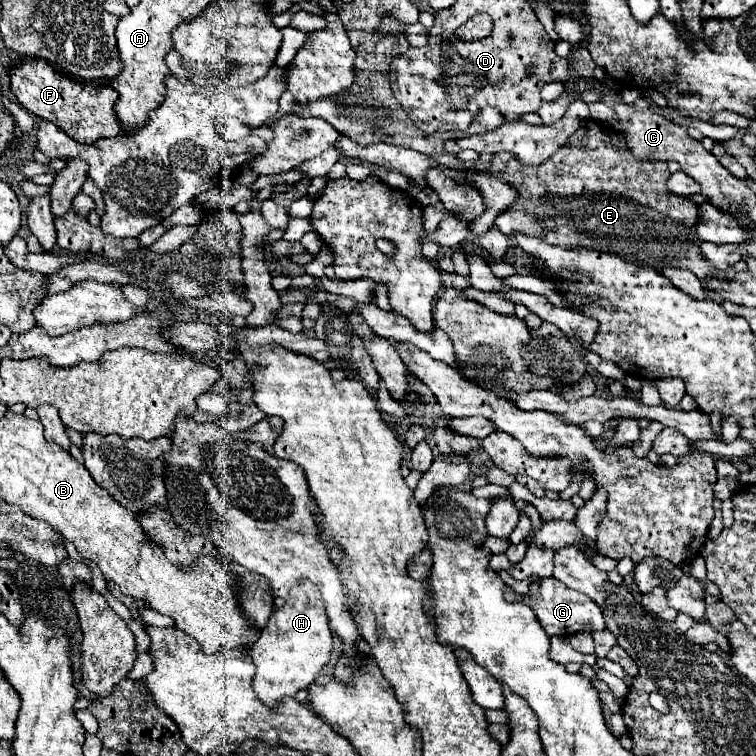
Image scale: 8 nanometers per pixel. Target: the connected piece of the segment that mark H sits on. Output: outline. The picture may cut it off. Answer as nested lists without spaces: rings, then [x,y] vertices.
[[[312,583],[294,587],[286,605],[272,613],[268,627],[260,631],[260,637],[248,653],[256,665],[252,687],[264,705],[278,707],[286,697],[294,697],[300,689],[308,689],[332,655],[332,633],[320,591],[316,591]]]

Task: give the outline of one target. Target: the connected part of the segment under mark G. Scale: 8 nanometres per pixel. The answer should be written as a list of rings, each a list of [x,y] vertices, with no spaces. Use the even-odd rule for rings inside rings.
[[[554,577],[540,579],[540,585],[542,585],[542,591],[534,593],[530,603],[532,603],[532,609],[534,609],[540,625],[544,627],[544,631],[550,637],[552,635],[574,635],[578,631],[592,633],[592,631],[600,631],[600,629],[606,627],[600,607],[588,595],[564,587],[564,583],[560,583]]]

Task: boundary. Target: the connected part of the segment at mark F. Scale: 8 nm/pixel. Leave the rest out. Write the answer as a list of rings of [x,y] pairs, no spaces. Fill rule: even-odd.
[[[32,57],[20,59],[20,65],[10,67],[8,75],[10,75],[12,93],[18,97],[20,105],[46,121],[52,121],[72,139],[90,145],[102,137],[114,137],[124,133],[120,123],[116,123],[116,113],[114,113],[114,103],[118,99],[118,93],[108,83],[88,85],[76,81],[68,73],[56,71],[44,59],[32,59]]]

